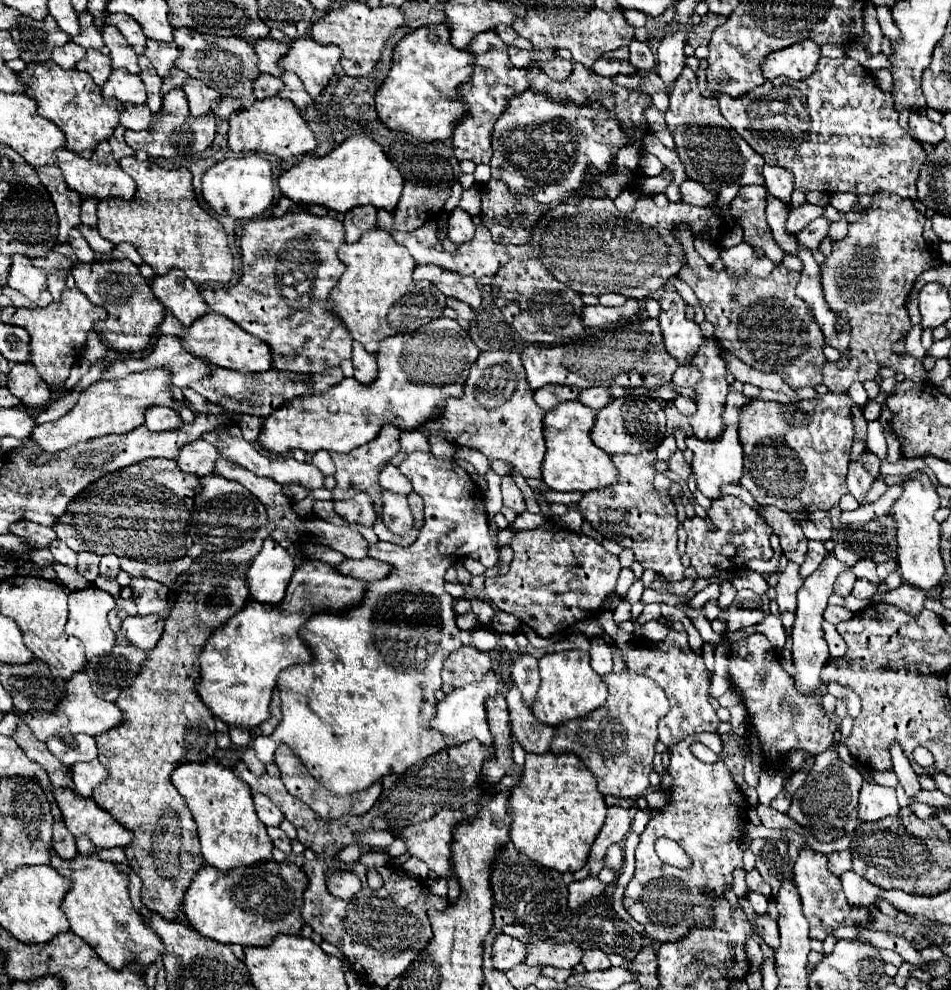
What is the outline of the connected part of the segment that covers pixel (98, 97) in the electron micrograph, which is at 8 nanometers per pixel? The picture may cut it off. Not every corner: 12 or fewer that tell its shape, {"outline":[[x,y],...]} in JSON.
{"outline":[[50,59],[18,73],[38,113],[86,159],[120,123],[88,73]]}

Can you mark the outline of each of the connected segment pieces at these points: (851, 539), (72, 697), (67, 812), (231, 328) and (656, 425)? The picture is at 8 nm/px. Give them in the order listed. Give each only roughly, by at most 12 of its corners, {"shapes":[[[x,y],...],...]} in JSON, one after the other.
{"shapes":[[[890,517],[834,523],[834,555],[848,565],[896,559]],[[84,671],[66,681],[54,711],[22,715],[36,739],[74,745],[78,733],[100,735],[122,711],[90,689]],[[54,797],[72,835],[124,849],[132,833],[92,799]],[[212,311],[178,337],[194,357],[242,373],[272,367],[270,347]],[[620,397],[596,411],[590,431],[608,455],[656,449],[662,407]]]}

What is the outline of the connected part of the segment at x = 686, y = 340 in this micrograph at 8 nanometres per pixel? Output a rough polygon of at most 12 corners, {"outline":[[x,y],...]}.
{"outline":[[678,291],[660,293],[668,353],[686,365],[704,343]]}

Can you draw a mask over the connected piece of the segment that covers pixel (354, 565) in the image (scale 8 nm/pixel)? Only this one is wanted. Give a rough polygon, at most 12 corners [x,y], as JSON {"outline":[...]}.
{"outline":[[370,557],[344,559],[338,573],[378,581],[390,565]]}

